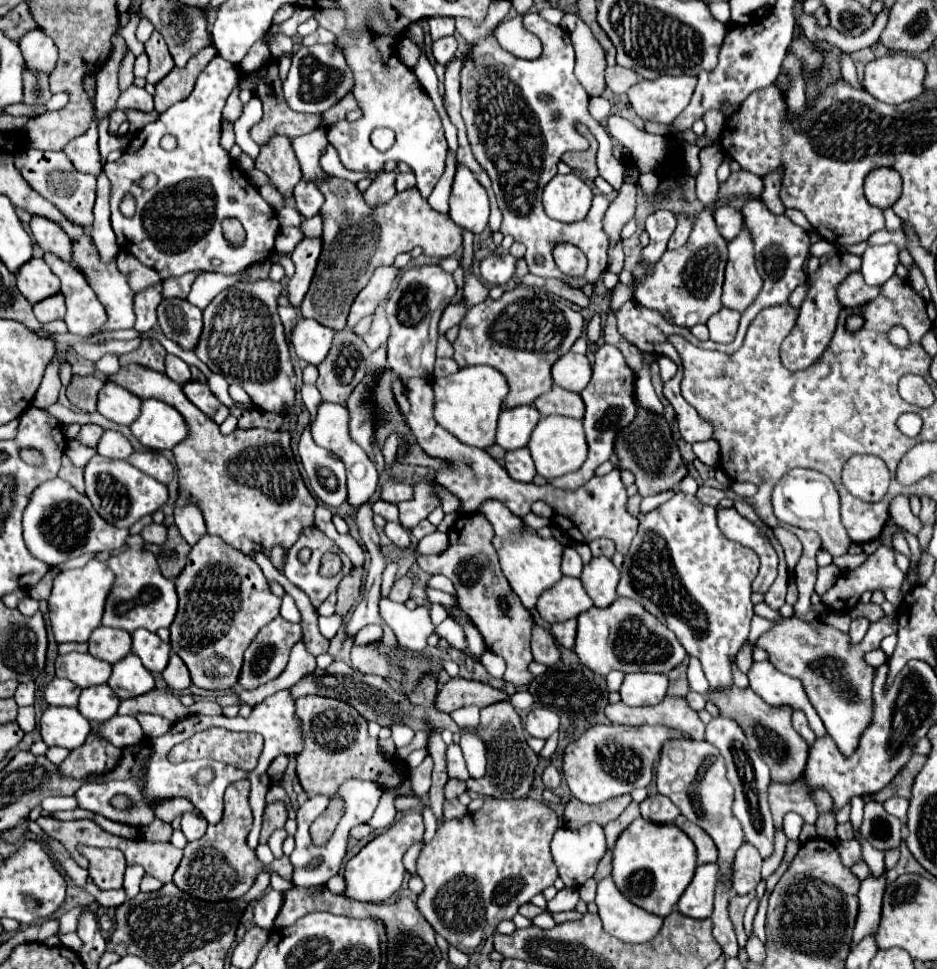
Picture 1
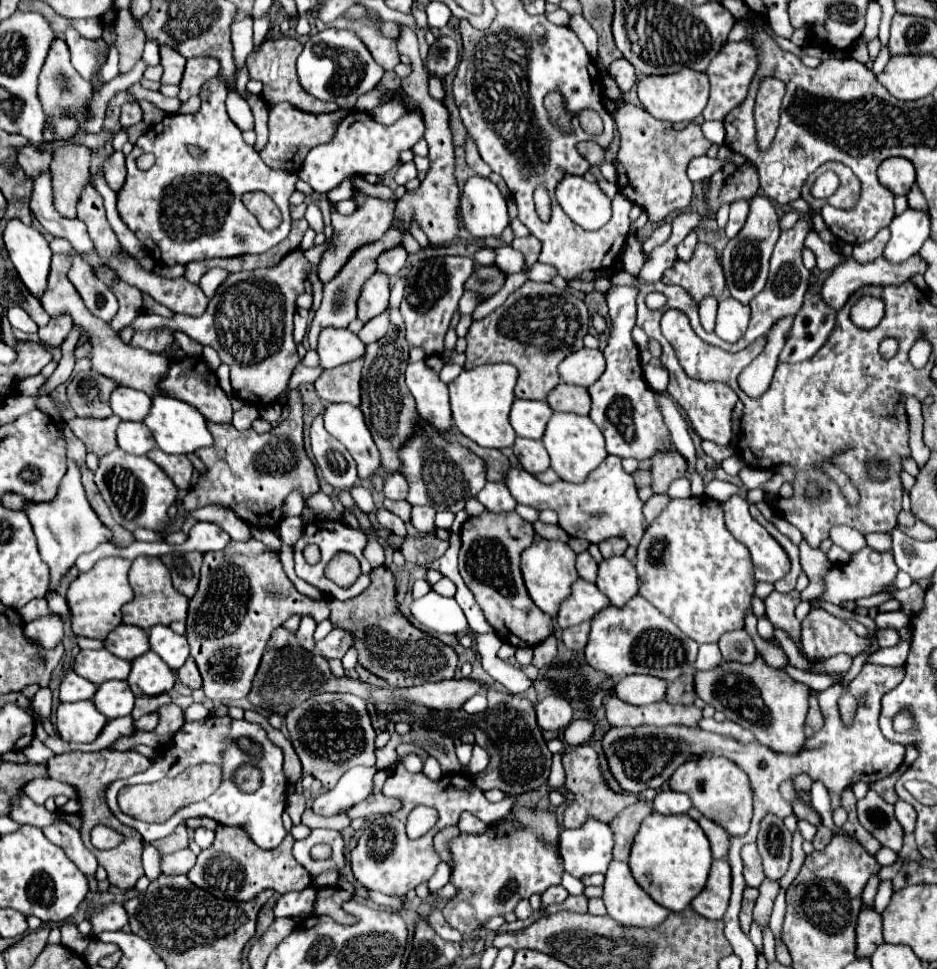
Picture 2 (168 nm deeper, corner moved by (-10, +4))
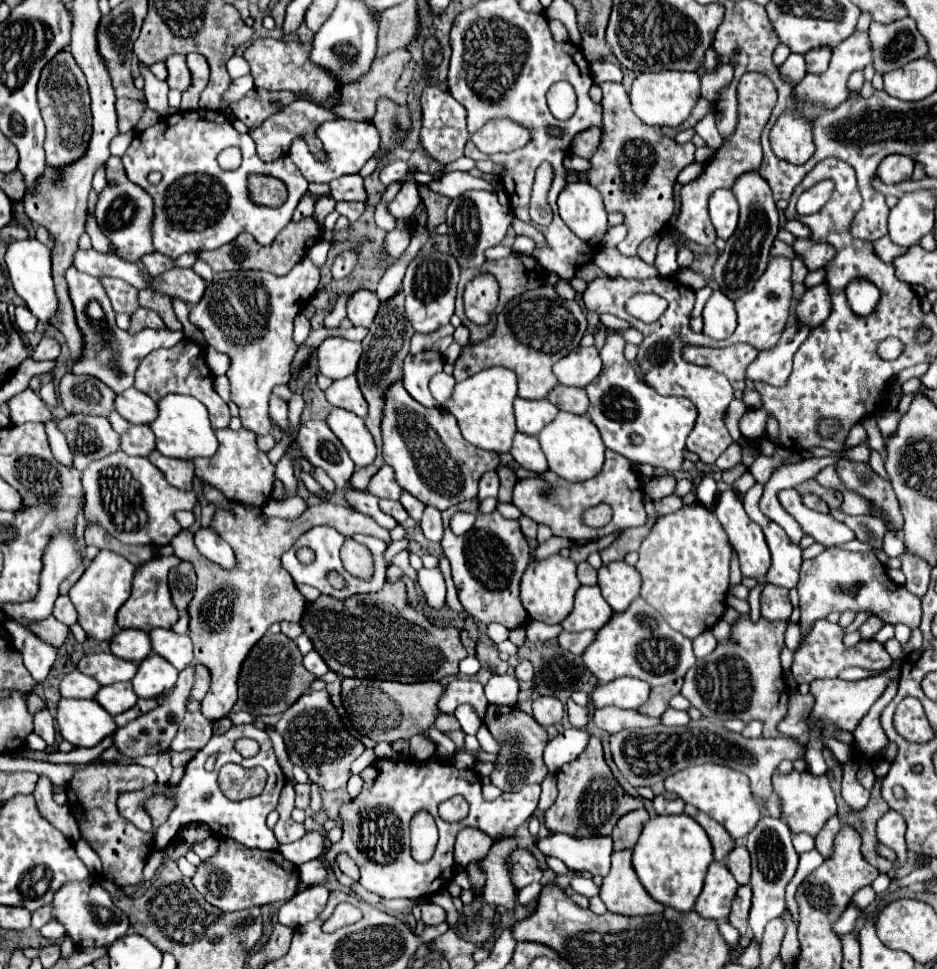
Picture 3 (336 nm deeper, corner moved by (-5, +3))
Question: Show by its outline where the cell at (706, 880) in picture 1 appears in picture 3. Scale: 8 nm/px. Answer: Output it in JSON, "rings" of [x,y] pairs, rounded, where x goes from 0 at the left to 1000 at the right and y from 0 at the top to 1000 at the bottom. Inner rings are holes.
{"rings":[[[762,889],[756,897],[751,917],[747,926],[743,928],[743,942],[756,948],[777,948],[779,944],[779,934],[785,924],[785,917],[790,913],[781,907],[777,895],[768,889]]]}

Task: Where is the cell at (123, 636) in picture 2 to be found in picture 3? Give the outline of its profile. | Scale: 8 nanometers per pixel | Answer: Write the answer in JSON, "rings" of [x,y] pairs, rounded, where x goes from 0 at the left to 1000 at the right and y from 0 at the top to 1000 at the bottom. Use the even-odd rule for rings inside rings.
{"rings":[[[130,649],[120,657],[117,672],[124,678],[137,680],[141,684],[149,684],[152,680],[156,680],[162,674],[160,657],[158,657],[158,653],[154,653],[149,649]]]}

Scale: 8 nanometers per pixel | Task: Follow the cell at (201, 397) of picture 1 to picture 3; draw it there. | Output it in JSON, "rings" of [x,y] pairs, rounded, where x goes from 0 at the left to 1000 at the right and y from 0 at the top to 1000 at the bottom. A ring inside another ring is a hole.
{"rings":[[[194,350],[190,356],[186,356],[181,360],[169,360],[169,362],[162,362],[160,366],[156,366],[145,383],[143,399],[149,401],[152,406],[160,408],[164,414],[171,414],[173,410],[177,410],[181,406],[205,408],[222,420],[222,426],[228,430],[228,443],[243,441],[243,437],[245,437],[243,418],[241,418],[241,414],[237,414],[237,410],[228,401],[228,387],[224,385],[222,377],[220,377],[218,360],[203,350]]]}

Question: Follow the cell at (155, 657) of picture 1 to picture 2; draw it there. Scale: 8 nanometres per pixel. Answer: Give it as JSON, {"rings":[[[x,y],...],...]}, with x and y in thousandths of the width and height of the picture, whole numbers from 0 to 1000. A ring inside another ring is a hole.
{"rings":[[[163,646],[159,650],[161,671],[182,689],[191,691],[195,683],[202,679],[202,665],[197,656],[187,654],[180,646]]]}

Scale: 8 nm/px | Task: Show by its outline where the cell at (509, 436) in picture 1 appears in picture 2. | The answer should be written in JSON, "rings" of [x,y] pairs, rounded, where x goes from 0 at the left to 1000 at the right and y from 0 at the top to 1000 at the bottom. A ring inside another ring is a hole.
{"rings":[[[550,413],[545,427],[543,427],[543,436],[552,450],[577,454],[588,427],[590,427],[590,423],[586,421],[584,415]]]}

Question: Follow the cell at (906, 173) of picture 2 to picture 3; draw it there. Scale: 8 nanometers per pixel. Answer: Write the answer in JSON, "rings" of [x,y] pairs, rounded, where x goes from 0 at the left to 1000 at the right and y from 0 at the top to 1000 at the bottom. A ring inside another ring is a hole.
{"rings":[[[948,160],[939,172],[937,172],[937,183],[943,189],[961,189],[973,183],[973,174],[975,174],[975,166],[969,160]]]}

